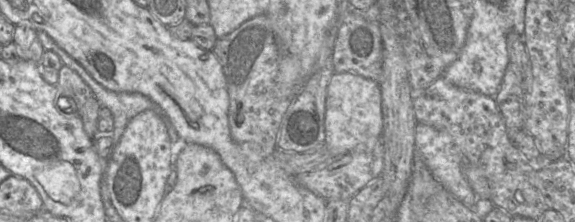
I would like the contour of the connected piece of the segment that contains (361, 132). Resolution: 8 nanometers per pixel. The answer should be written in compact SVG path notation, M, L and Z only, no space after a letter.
M351 72L334 73L329 82L325 110L325 145L334 157L340 157L357 145L382 139L382 97L379 83Z

